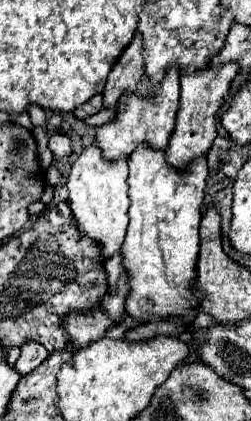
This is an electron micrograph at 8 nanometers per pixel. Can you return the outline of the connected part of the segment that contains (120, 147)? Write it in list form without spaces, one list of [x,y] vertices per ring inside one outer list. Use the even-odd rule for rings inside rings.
[[[171,63],[171,67],[165,67],[163,79],[159,81],[159,91],[155,95],[123,93],[123,99],[119,99],[119,111],[115,113],[115,119],[97,127],[95,139],[103,151],[103,157],[105,159],[129,157],[131,151],[143,143],[155,149],[165,149],[175,127],[177,109],[179,109],[179,67]]]

